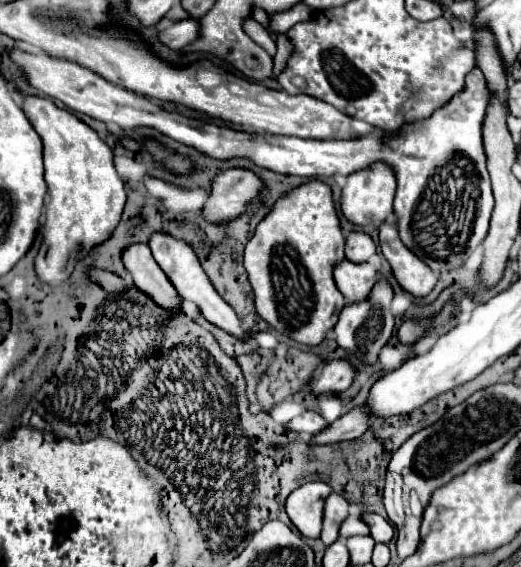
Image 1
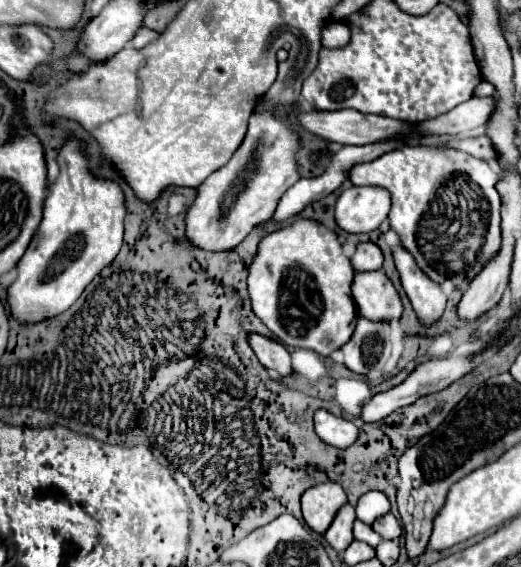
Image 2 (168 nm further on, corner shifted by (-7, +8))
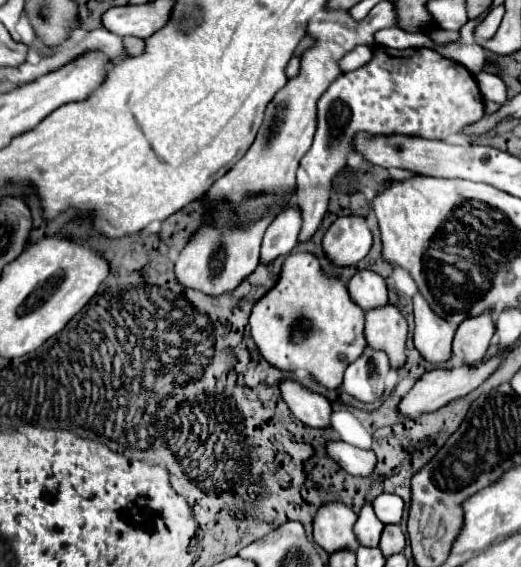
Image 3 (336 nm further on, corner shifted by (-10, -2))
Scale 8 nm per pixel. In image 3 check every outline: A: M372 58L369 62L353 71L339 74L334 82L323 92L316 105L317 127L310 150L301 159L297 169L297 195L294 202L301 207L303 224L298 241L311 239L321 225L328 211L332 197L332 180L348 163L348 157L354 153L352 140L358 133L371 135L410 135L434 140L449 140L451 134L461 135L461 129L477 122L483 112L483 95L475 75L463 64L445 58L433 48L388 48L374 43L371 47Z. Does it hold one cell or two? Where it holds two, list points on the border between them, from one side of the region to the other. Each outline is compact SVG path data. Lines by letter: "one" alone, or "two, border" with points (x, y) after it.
A: one

